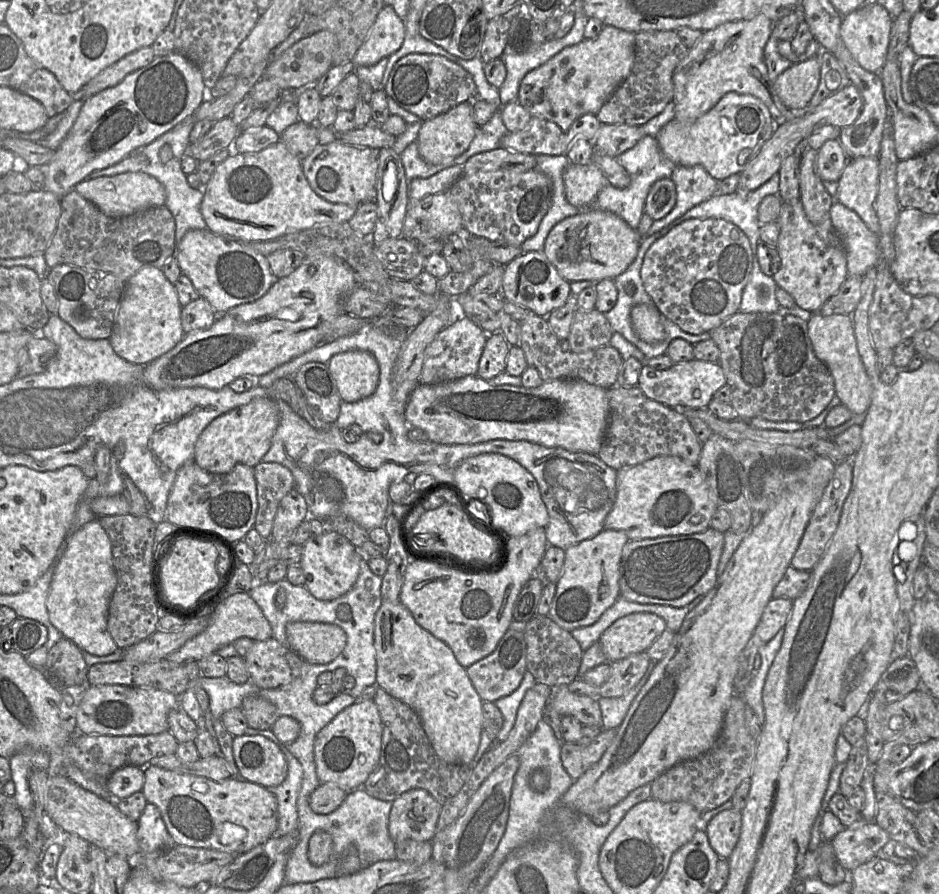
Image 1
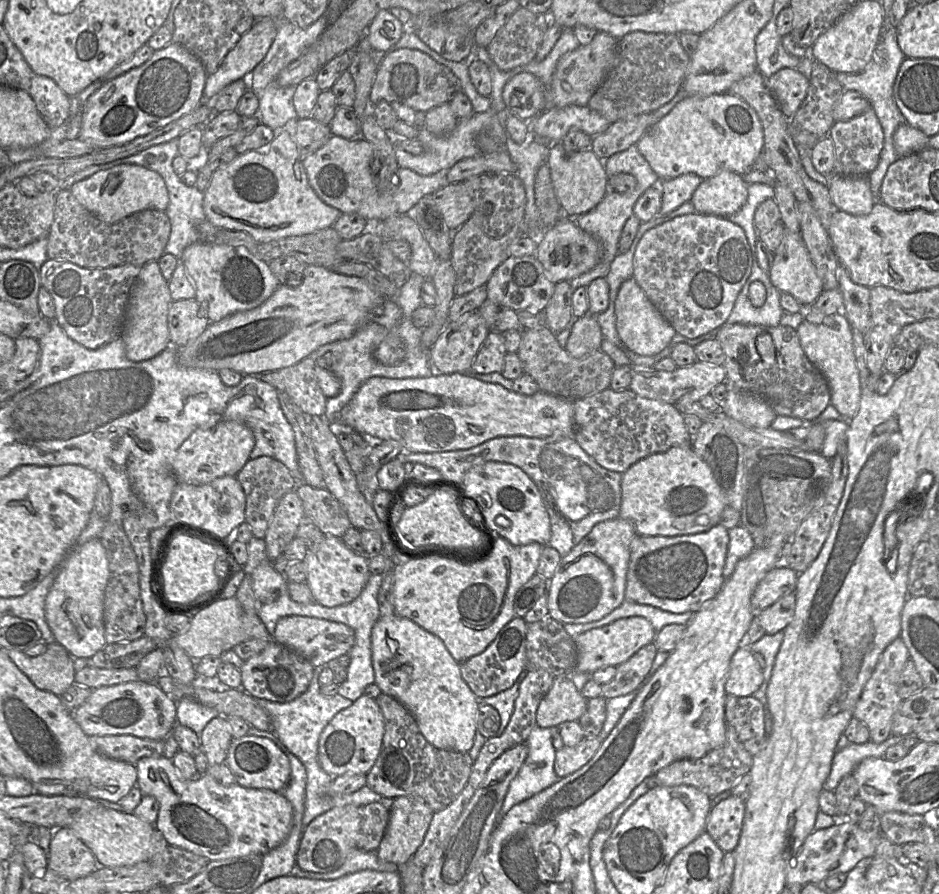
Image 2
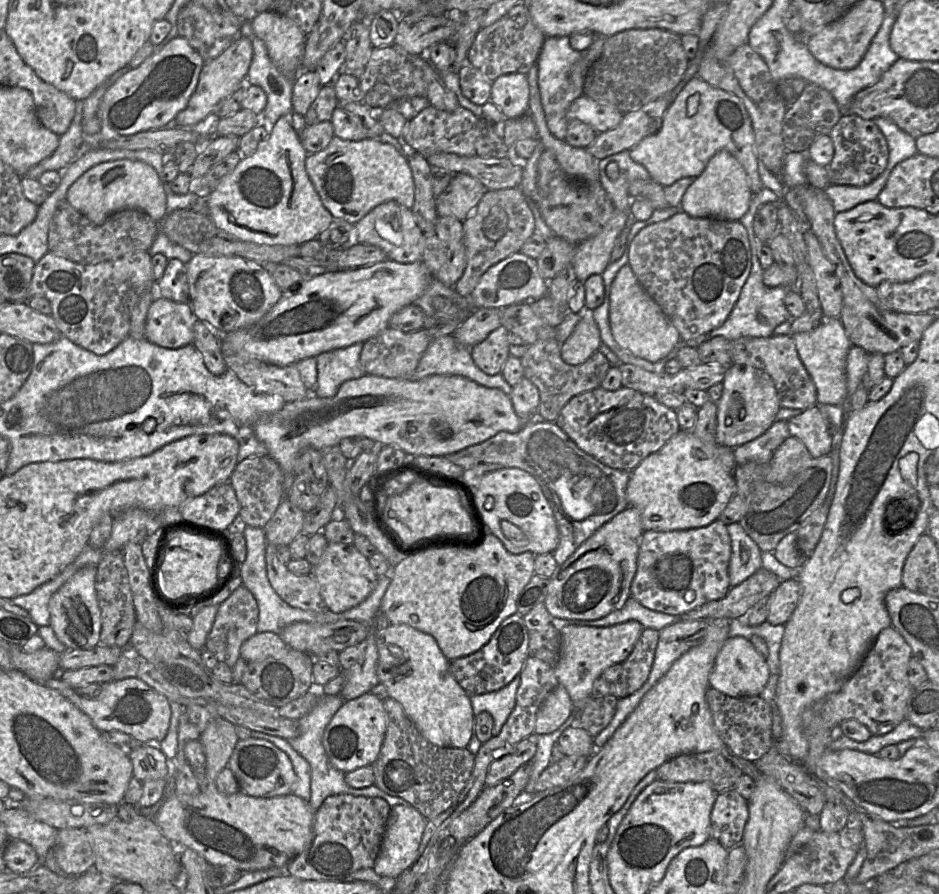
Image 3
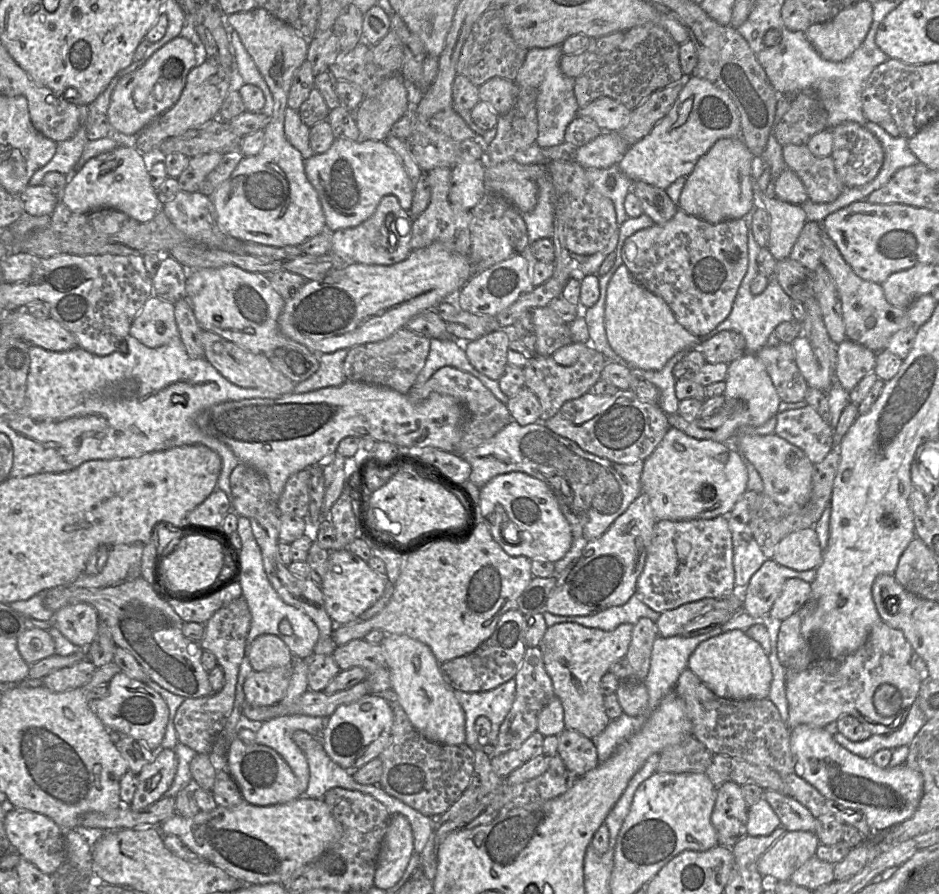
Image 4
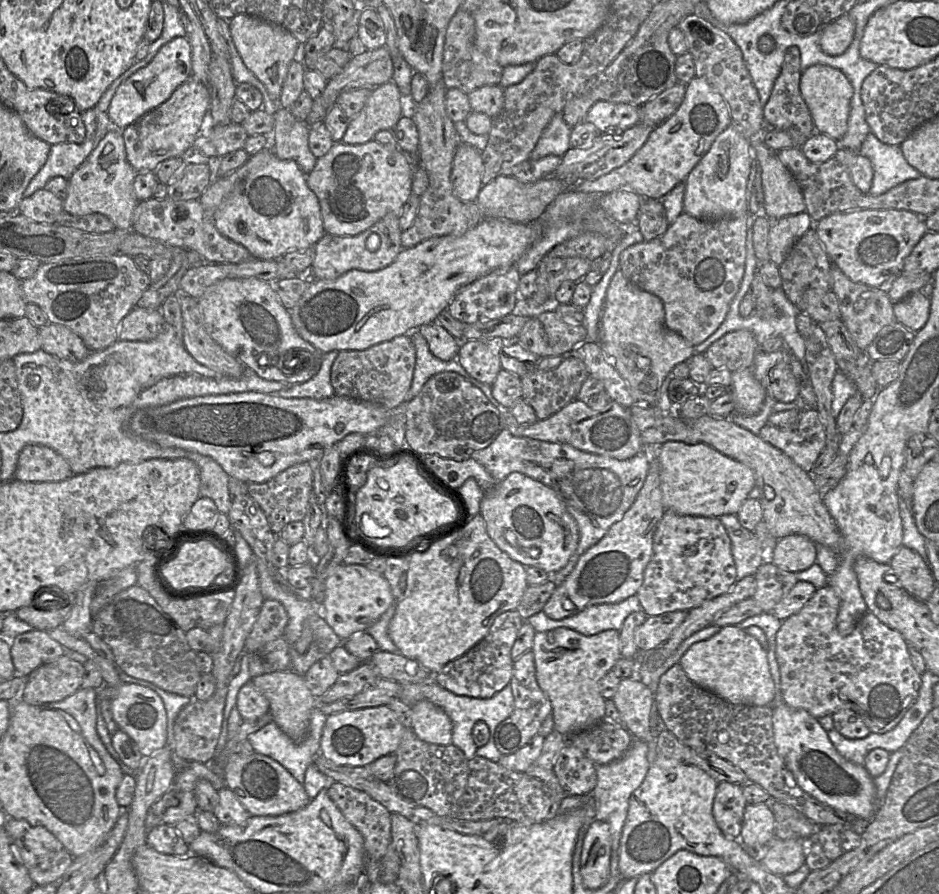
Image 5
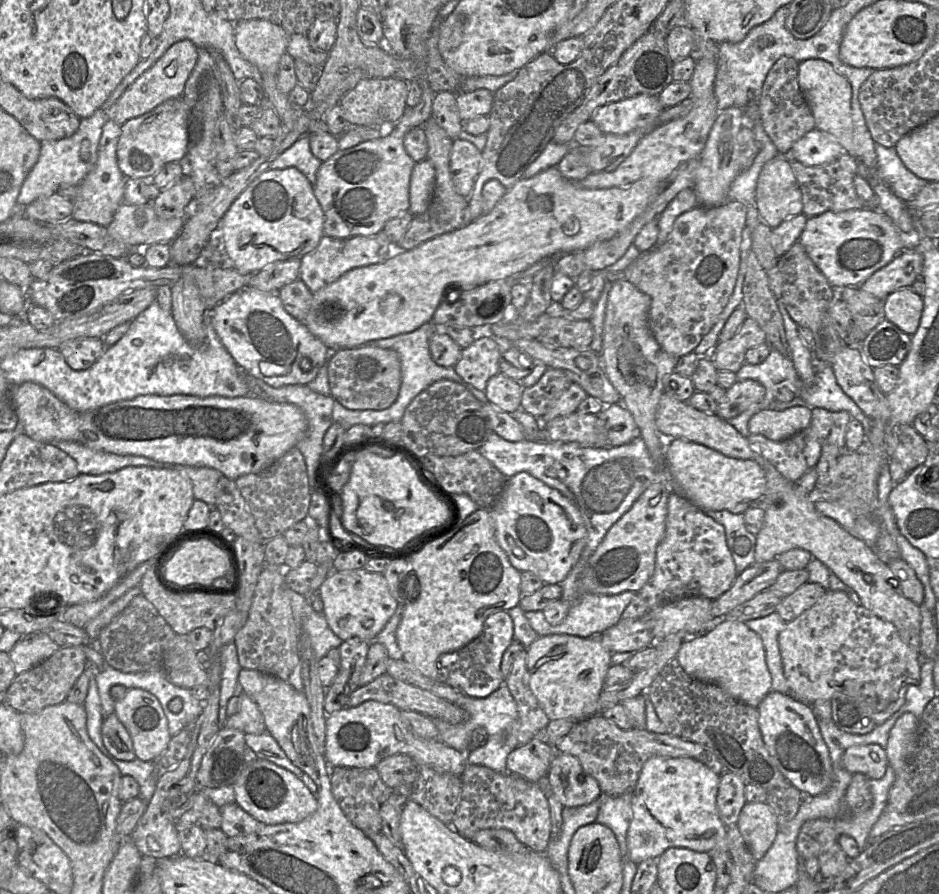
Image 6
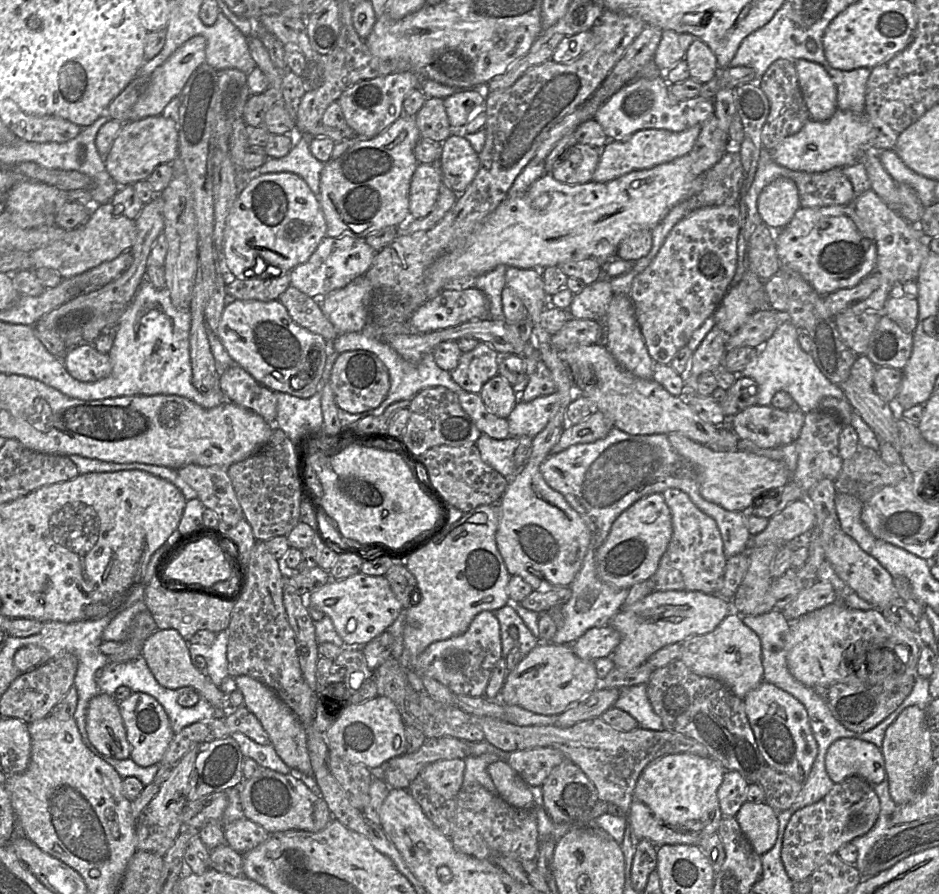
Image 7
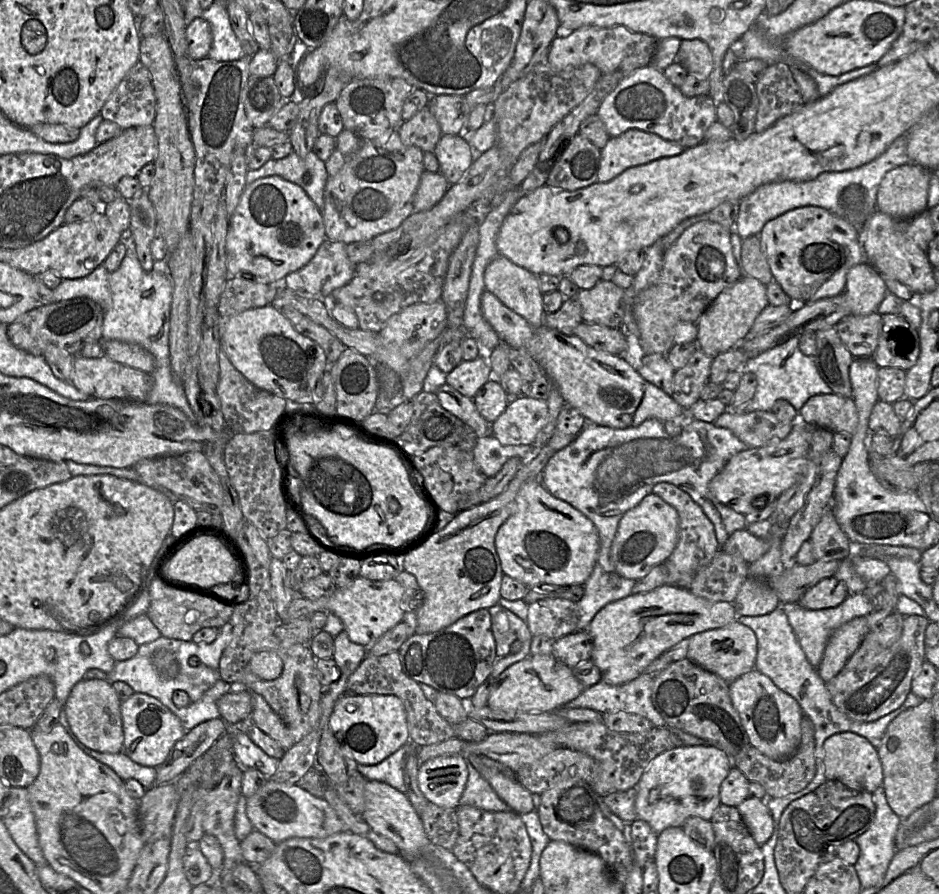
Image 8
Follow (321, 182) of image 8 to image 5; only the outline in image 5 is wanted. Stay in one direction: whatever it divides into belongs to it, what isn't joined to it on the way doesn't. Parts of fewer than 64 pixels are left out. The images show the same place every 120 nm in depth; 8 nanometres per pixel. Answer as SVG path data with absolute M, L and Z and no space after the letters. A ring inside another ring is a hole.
M279 107L273 116L274 127L268 136L272 153L281 160L294 160L305 175L309 174L317 161L308 145L310 126L305 120L296 119L288 108Z

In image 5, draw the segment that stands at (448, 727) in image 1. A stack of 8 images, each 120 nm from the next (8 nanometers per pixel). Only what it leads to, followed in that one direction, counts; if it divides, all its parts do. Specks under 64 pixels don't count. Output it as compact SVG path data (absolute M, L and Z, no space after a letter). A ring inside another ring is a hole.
M428 700L416 702L411 707L414 733L427 743L452 744L453 724L445 711Z

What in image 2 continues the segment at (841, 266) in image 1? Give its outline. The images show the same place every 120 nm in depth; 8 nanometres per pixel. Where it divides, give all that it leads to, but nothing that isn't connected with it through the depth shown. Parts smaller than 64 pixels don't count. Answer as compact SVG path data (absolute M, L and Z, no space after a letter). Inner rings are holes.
M784 229L768 276L780 293L790 294L802 307L809 307L824 291L800 232Z

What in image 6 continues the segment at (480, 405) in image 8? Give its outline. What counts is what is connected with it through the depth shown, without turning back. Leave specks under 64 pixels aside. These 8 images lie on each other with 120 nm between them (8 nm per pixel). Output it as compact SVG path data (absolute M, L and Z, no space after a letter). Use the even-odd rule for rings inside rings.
M499 372L489 379L484 393L495 408L509 414L516 414L521 410L523 389L520 382Z

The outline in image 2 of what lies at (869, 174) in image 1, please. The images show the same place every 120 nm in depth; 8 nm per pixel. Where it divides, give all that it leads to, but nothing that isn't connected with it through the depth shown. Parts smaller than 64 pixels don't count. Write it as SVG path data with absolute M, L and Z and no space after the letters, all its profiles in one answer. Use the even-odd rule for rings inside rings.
M829 176L834 207L856 216L869 214L875 204L868 176Z

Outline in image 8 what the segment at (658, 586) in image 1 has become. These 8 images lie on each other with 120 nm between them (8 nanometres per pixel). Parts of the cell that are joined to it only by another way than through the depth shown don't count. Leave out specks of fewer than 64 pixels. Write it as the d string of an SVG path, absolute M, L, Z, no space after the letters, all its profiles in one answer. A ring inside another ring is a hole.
M657 483L652 490L654 494L672 505L679 515L678 542L671 555L664 562L667 568L667 584L688 589L697 571L710 563L719 550L714 525L703 509L691 496L672 483Z

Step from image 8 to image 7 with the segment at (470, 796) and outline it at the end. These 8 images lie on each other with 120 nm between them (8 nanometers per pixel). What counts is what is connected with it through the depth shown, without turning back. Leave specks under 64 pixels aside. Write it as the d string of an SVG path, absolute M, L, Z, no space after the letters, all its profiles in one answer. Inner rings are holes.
M499 749L498 753L485 753L480 756L469 756L465 758L464 786L481 785L494 795L498 795L496 787L487 772L487 767L496 761L503 760L508 752Z

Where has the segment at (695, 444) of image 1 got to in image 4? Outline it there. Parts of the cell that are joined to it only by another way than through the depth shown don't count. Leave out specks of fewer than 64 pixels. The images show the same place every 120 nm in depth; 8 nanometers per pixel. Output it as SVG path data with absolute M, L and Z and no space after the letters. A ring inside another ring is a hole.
M620 389L611 396L601 396L587 392L578 398L568 400L553 417L542 422L554 433L575 442L584 451L619 464L633 464L644 461L671 428L668 415L657 403L641 401L632 390Z

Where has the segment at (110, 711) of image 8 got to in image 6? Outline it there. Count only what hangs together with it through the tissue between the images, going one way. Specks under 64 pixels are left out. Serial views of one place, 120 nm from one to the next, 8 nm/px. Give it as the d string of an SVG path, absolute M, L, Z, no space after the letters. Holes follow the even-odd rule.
M115 713L103 719L101 737L108 752L117 760L136 759L131 737Z

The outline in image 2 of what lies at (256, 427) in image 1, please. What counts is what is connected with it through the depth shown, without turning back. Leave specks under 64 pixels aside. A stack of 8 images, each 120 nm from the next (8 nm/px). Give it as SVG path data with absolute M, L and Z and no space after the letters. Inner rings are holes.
M222 421L209 428L196 429L178 448L173 470L178 483L207 484L224 476L236 476L250 459L255 445L252 431L236 421Z

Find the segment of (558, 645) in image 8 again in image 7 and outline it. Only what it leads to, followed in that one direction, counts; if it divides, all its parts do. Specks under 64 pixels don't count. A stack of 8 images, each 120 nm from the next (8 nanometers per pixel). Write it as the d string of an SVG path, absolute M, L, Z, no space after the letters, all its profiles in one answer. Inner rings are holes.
M605 625L590 628L571 647L577 657L594 661L601 657L609 657L620 640L620 633L611 625Z

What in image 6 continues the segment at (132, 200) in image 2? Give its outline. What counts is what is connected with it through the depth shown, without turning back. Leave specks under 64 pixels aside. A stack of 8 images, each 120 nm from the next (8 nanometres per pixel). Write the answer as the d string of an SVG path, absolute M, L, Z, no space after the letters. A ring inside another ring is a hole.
M108 119L102 127L98 142L97 161L92 171L78 185L78 195L73 202L71 218L79 222L90 222L107 227L123 203L126 178L121 173L116 157L116 148L121 127L112 119Z

